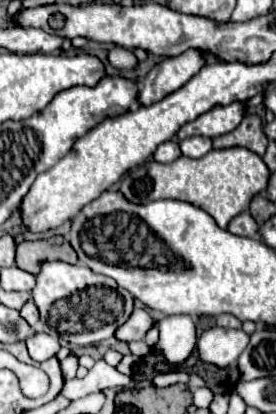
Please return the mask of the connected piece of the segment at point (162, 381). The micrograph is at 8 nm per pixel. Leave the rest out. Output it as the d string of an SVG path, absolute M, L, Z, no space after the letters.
M172 371L169 373L158 373L152 380L152 384L156 387L164 388L173 384L183 383L187 384L189 381L189 374L185 371Z

